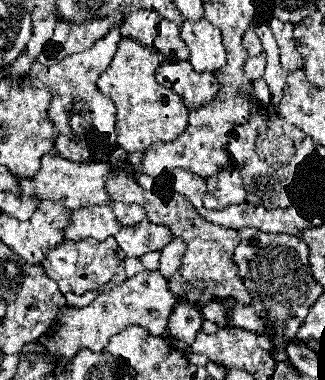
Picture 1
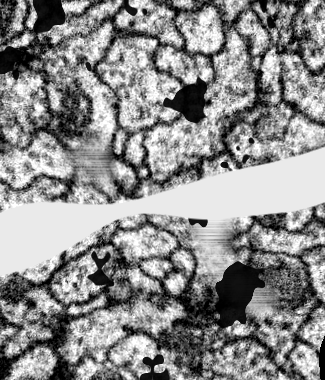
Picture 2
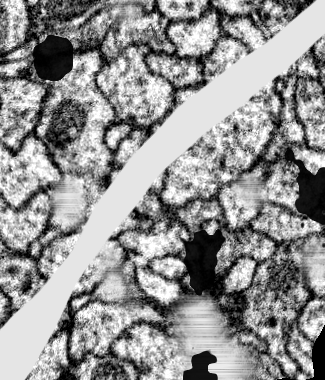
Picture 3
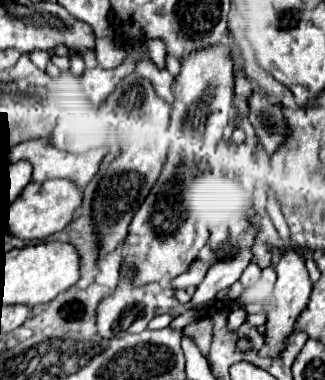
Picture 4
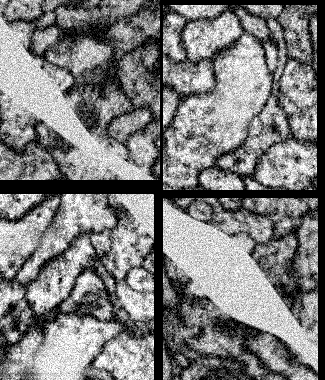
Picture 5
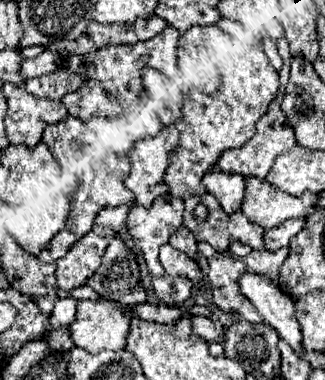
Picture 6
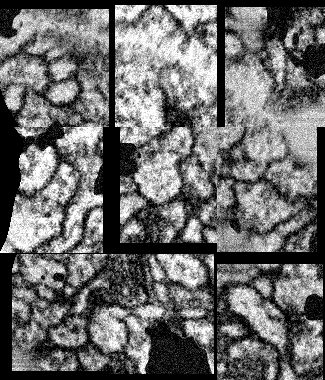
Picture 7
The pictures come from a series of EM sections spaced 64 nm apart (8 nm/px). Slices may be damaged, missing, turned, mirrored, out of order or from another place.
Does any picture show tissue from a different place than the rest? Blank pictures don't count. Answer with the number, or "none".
4

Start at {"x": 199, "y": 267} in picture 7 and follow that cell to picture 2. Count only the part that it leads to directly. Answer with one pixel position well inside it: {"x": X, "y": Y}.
{"x": 157, "y": 269}

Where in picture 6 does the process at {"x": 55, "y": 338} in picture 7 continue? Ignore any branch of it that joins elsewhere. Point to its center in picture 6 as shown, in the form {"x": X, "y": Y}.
{"x": 59, "y": 341}

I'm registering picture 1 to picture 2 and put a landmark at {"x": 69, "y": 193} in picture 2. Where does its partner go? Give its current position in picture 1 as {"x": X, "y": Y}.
{"x": 74, "y": 214}

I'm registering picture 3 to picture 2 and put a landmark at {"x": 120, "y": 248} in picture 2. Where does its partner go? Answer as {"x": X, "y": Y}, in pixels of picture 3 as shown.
{"x": 128, "y": 251}

